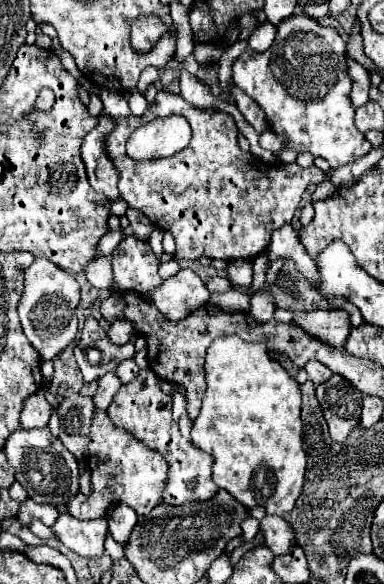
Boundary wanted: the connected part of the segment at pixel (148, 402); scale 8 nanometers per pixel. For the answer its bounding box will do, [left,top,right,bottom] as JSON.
[108,369,218,507]

